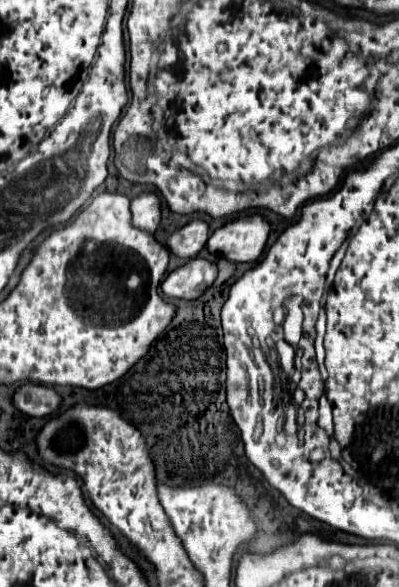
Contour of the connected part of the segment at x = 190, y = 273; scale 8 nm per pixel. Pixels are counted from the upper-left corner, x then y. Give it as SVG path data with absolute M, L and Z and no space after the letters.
M191 259L183 267L175 269L161 283L161 291L173 299L193 301L203 295L217 277L217 267L205 259Z

